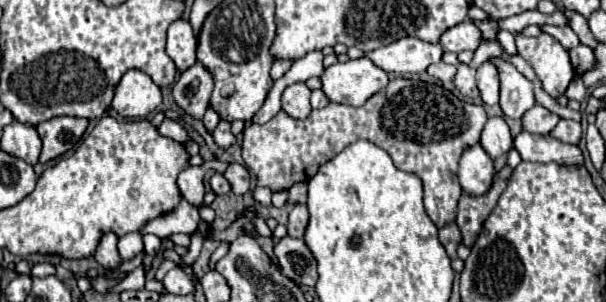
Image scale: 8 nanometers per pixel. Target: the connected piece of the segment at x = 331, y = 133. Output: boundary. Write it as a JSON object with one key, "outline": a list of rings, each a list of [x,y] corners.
{"outline":[[[397,77],[387,85],[387,89],[375,93],[361,107],[329,103],[323,109],[313,109],[313,113],[303,121],[289,117],[285,111],[279,111],[271,121],[267,121],[263,125],[251,123],[243,131],[243,143],[241,143],[243,145],[243,161],[257,175],[257,185],[267,185],[267,187],[271,187],[271,191],[279,191],[279,189],[289,189],[293,183],[309,181],[317,173],[319,165],[323,165],[323,161],[329,161],[331,157],[335,157],[335,153],[343,151],[347,145],[355,143],[357,139],[367,139],[367,141],[379,145],[381,149],[385,149],[391,155],[393,163],[401,171],[411,171],[411,173],[419,175],[419,179],[423,181],[423,187],[425,187],[423,199],[425,199],[427,215],[441,229],[443,225],[447,225],[455,219],[457,201],[461,197],[461,185],[457,179],[457,161],[467,147],[471,147],[479,141],[485,121],[487,121],[487,115],[481,105],[461,101],[451,91],[447,91],[439,85]]]}

